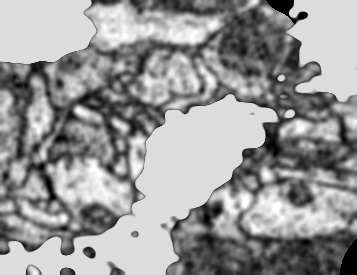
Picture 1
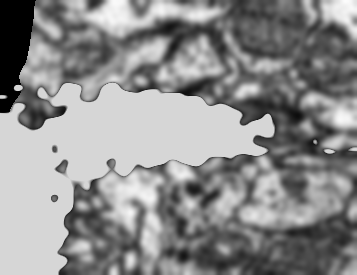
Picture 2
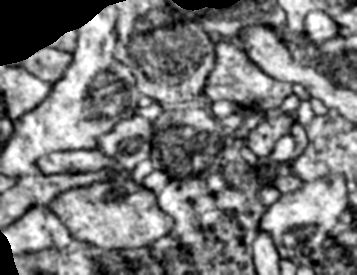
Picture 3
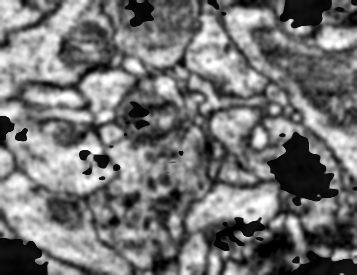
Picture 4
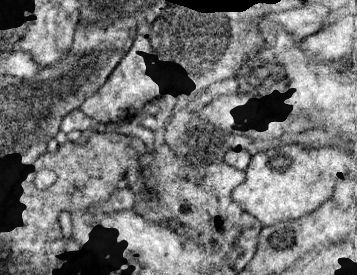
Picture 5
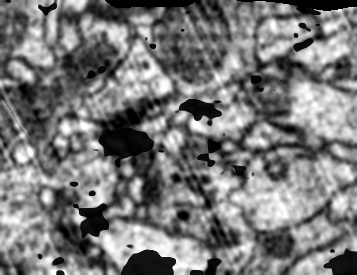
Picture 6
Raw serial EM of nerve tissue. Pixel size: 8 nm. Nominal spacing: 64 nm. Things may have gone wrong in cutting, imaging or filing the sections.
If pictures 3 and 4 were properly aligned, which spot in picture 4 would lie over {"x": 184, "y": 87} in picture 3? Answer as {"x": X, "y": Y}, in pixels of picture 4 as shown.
{"x": 165, "y": 51}

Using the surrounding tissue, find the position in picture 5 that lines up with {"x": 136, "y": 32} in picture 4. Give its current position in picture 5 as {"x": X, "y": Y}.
{"x": 212, "y": 57}

